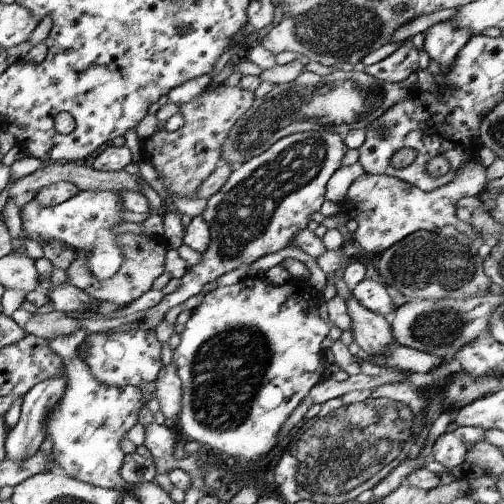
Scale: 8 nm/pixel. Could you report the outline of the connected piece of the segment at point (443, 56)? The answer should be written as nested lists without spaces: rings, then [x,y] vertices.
[[[446,19],[429,26],[417,41],[429,60],[437,62],[440,70],[446,72],[471,35],[469,29],[454,27]]]

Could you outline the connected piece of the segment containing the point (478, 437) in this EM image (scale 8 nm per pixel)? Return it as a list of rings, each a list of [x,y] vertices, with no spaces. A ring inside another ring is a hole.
[[[457,427],[449,433],[439,435],[431,447],[430,459],[434,459],[448,469],[464,462],[463,456],[471,444],[485,441],[483,429],[477,427]]]

